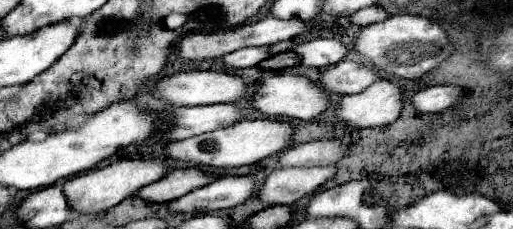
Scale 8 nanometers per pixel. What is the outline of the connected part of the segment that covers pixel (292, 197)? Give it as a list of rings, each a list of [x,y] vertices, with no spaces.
[[[336,167],[276,169],[266,177],[264,187],[258,191],[258,197],[268,205],[292,205],[298,199],[308,197],[324,187],[326,181],[336,177],[336,173]]]

